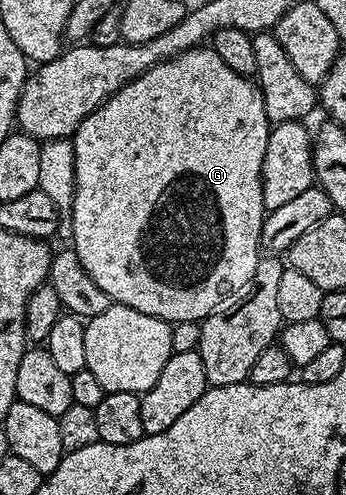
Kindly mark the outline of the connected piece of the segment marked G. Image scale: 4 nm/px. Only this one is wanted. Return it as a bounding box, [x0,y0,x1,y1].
[69,48,272,324]

